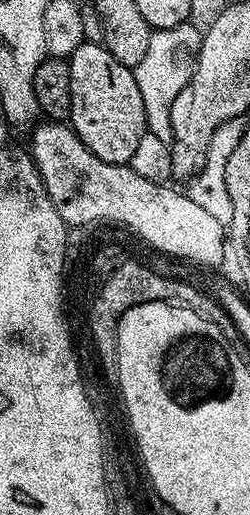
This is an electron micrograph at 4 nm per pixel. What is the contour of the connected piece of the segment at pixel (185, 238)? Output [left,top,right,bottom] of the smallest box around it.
[31,120,225,268]

